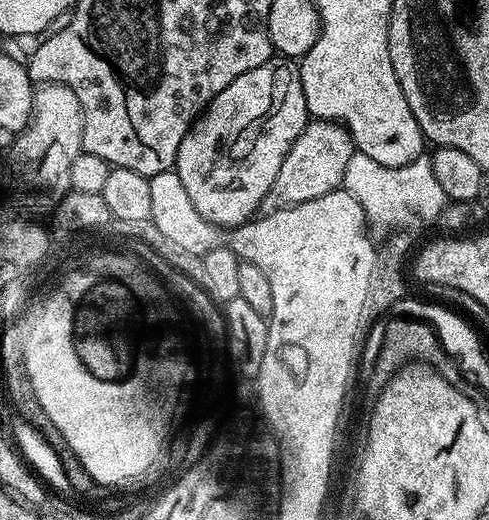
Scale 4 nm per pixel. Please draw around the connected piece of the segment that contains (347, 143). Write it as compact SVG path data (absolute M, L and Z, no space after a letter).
M307 121L288 156L284 156L284 164L280 164L280 172L272 188L268 188L268 196L264 196L261 213L272 214L296 204L305 204L308 200L320 200L320 196L328 196L339 189L344 180L344 168L349 167L348 160L352 160L354 153L354 141L344 126L337 122Z

